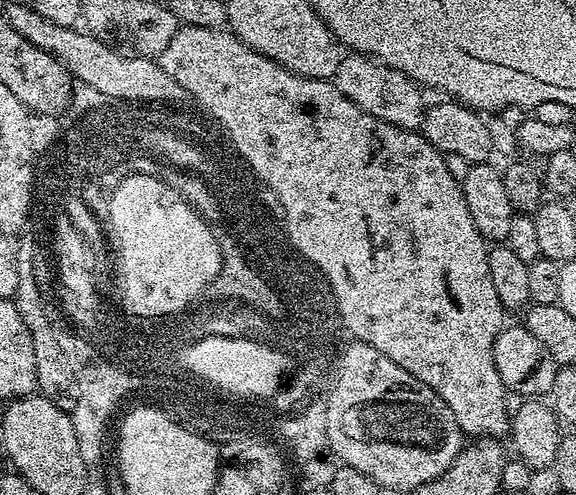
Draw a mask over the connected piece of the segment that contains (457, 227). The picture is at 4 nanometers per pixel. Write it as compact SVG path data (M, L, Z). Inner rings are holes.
M182 25L177 30L177 34L173 34L169 46L165 46L165 50L157 59L161 70L165 70L165 74L169 74L169 78L173 78L173 82L177 82L177 86L181 86L188 97L191 95L196 100L194 103L215 121L225 133L226 139L228 136L235 143L236 150L243 155L242 163L250 167L273 194L287 192L291 196L291 216L288 228L301 228L299 224L303 222L305 234L301 230L288 232L290 247L297 247L301 242L301 236L305 236L307 242L309 238L321 240L319 244L321 248L337 248L337 264L347 264L347 278L363 280L363 336L358 343L373 346L373 350L381 350L381 354L397 362L401 370L409 370L409 374L413 374L417 382L425 382L425 386L429 386L429 390L437 393L441 402L445 402L445 406L453 410L457 418L457 426L463 431L464 437L506 437L511 431L511 416L506 412L508 391L503 387L501 374L497 374L497 362L493 362L495 339L505 327L505 321L503 321L505 310L497 298L497 289L493 286L493 278L489 274L488 241L484 240L477 226L473 226L473 218L469 215L469 206L465 206L465 194L460 181L451 173L451 168L447 165L450 164L448 157L436 150L425 139L422 131L398 128L389 122L381 122L381 118L373 118L373 114L365 114L361 106L349 102L349 98L345 98L337 90L334 82L305 78L285 70L277 62L257 54L257 50L241 42L235 37L235 33L226 27Z

